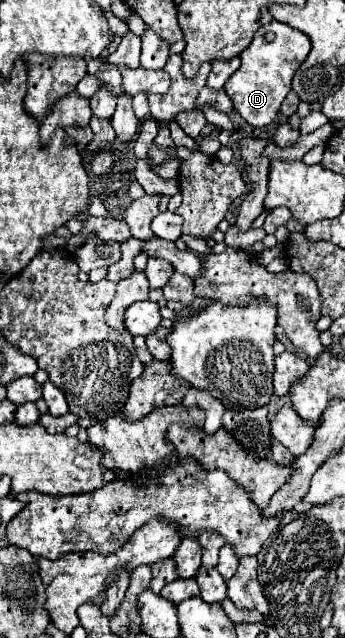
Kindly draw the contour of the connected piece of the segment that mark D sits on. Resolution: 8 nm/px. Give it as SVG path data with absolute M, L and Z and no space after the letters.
M271 21L255 33L251 45L239 55L241 67L227 79L223 87L233 107L249 125L265 127L275 119L285 95L291 91L293 73L307 59L309 49L311 41L303 31L283 25L279 21Z

